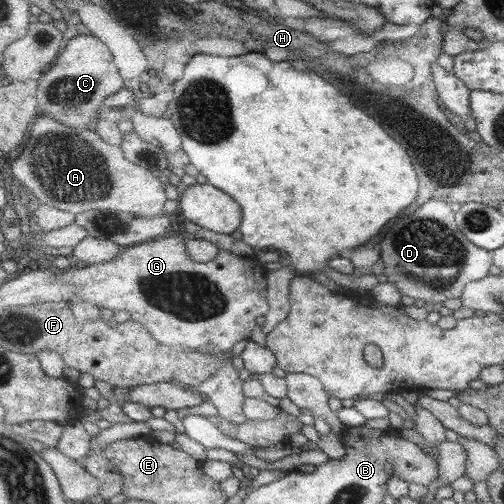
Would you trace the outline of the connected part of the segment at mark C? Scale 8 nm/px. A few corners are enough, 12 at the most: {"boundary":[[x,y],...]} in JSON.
{"boundary":[[91,34],[65,44],[41,75],[44,116],[95,129],[125,86],[111,49]]}

